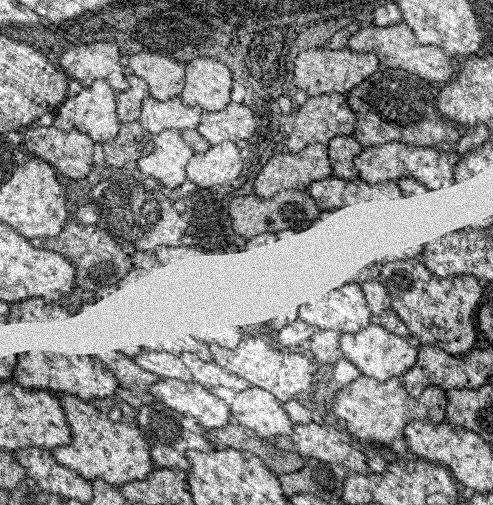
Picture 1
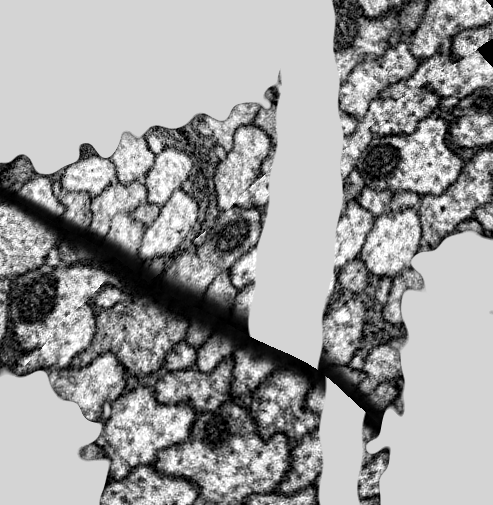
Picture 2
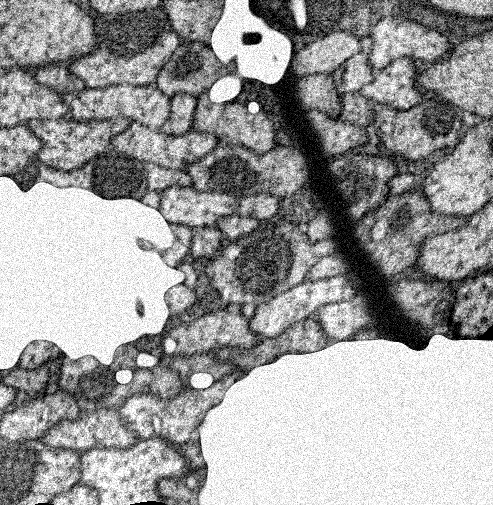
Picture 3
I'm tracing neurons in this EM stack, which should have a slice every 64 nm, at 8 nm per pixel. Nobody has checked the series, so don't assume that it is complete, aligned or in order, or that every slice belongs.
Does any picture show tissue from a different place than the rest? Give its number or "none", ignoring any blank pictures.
none

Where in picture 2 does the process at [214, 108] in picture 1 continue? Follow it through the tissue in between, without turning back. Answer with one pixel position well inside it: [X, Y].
[130, 153]

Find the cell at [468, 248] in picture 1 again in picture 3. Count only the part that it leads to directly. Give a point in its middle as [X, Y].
[67, 145]

